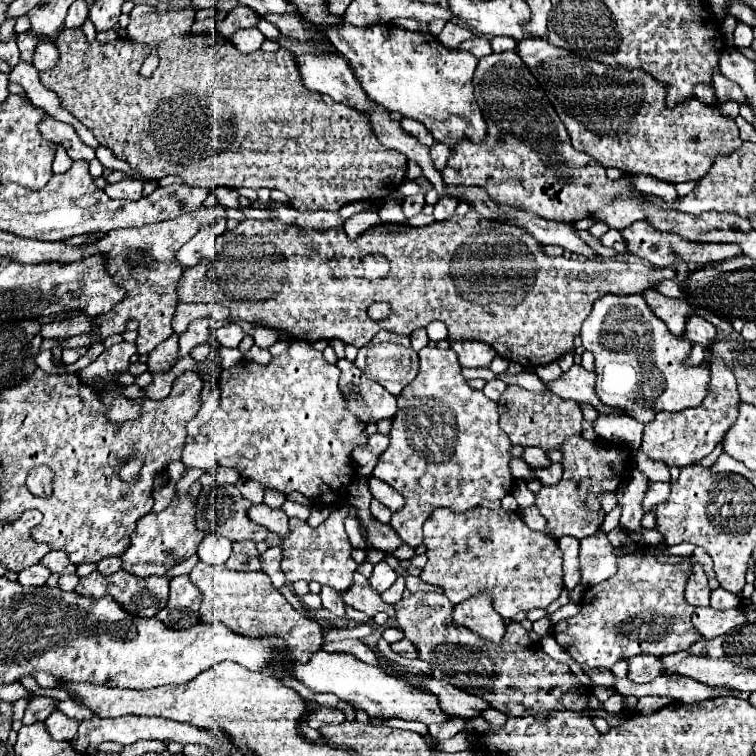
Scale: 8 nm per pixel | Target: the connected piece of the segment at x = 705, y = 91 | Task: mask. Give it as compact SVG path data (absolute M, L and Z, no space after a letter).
M698 84L694 88L694 94L695 97L705 105L713 106L717 103L713 90L704 84Z

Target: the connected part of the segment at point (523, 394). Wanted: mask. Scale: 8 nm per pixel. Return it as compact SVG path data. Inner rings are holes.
M507 386L507 390L499 398L501 412L501 428L509 436L513 444L527 444L527 446L539 446L545 452L559 450L559 446L575 436L581 434L583 424L583 412L577 402L563 400L555 394L533 394L521 386Z

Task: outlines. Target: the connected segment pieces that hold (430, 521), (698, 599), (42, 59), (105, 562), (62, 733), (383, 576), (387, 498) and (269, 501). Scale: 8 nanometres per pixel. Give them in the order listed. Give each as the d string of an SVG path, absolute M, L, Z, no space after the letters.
M477 506L455 514L447 508L435 508L423 524L423 536L427 564L421 580L441 586L453 604L487 592L495 610L503 618L513 618L521 610L547 608L559 596L563 582L559 544L545 532L531 530L517 512L507 514L503 510Z
M691 558L691 578L687 582L687 592L685 592L685 599L691 606L709 606L711 588L709 587L707 577L703 568Z
M39 42L33 66L43 72L43 70L55 70L55 64L59 64L59 52L57 46L51 42Z
M103 558L99 564L97 564L97 572L101 572L103 576L111 576L115 574L117 570L121 570L121 558Z
M55 710L55 712L45 720L45 726L47 726L47 732L49 732L55 740L73 740L79 722L73 720L73 718L69 718L69 716L65 716L63 712Z
M377 562L377 564L373 566L371 576L369 576L371 588L373 588L375 592L379 592L379 594L385 592L385 590L395 582L395 578L397 578L395 570L393 570L389 564L385 564L385 562Z
M369 478L369 490L373 494L375 500L379 500L381 504L385 504L389 510L401 510L403 508L403 496L393 490L389 484L385 484L379 478Z
M265 490L264 503L271 508L281 508L285 502L285 495L275 490Z

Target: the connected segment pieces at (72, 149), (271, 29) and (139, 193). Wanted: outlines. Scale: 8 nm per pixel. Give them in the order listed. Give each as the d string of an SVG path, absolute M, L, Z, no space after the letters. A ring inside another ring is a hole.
M45 114L43 122L39 122L39 132L49 142L61 144L67 150L67 154L71 156L71 160L79 160L79 158L81 160L93 160L95 158L95 150L79 140L79 136L73 130L73 126L63 124L63 122L51 118L49 114Z
M259 18L259 24L257 24L257 28L261 30L261 34L265 36L265 38L269 38L269 40L277 40L279 38L279 28L275 26L275 24L271 24L271 22L267 22L265 18Z
M123 180L117 184L109 184L105 188L109 198L125 198L125 200L139 200L143 198L143 182L141 180Z

